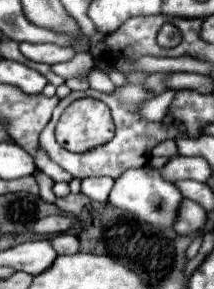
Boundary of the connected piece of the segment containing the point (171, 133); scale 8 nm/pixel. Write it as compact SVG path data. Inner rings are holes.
M132 72L132 74L126 74L128 78L128 86L122 86L122 88L116 88L114 94L102 94L102 92L96 92L96 90L86 90L86 92L72 92L68 98L60 100L58 108L54 110L54 116L52 120L46 124L46 128L42 130L40 134L40 146L48 152L48 156L60 164L66 172L70 172L74 178L88 178L88 176L110 176L110 178L118 178L122 172L130 170L130 168L140 168L144 166L148 160L150 160L150 150L166 140L166 138L176 138L178 136L178 130L174 124L170 124L168 128L162 124L162 122L146 122L142 120L138 114L136 114L136 108L140 102L144 102L146 98L150 98L152 94L146 92L140 84L142 80L146 78L144 74L138 74L138 72ZM78 98L96 98L96 100L102 100L110 110L112 110L112 118L114 118L114 124L116 124L116 134L110 142L106 142L104 146L96 146L84 154L72 154L68 152L66 148L58 146L56 138L54 138L54 126L56 126L56 120L60 118L60 114ZM120 98L120 100L118 100Z

